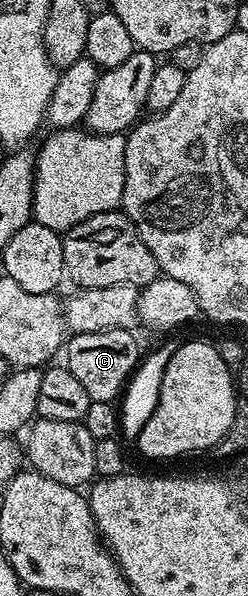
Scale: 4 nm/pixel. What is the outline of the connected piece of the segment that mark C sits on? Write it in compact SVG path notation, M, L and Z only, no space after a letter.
M114 329L113 331L72 335L67 340L66 366L68 371L74 373L74 378L81 383L82 389L86 389L93 403L98 401L111 403L121 398L128 380L142 359L142 352L140 353L140 347L136 344L134 336L132 331Z

